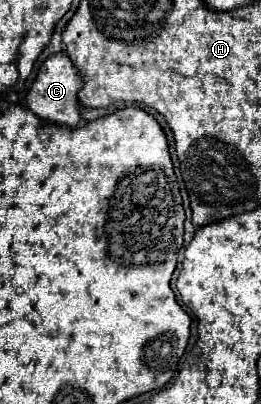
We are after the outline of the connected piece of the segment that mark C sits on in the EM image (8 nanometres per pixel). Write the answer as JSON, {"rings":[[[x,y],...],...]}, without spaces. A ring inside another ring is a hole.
{"rings":[[[63,52],[53,54],[39,66],[37,78],[27,94],[27,106],[43,120],[53,120],[53,122],[59,122],[63,126],[75,128],[81,122],[79,100],[77,100],[77,92],[81,90],[81,84],[83,84],[83,78],[77,72],[75,64],[69,60],[69,56]]]}

